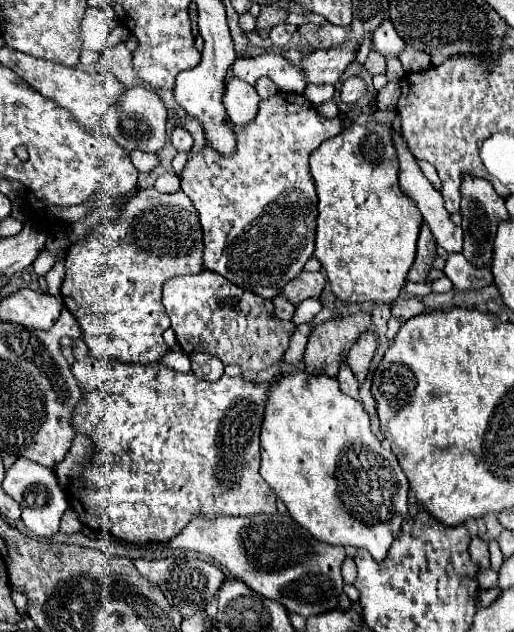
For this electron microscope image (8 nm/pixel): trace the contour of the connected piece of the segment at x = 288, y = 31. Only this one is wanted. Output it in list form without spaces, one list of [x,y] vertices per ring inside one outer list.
[[[282,23],[282,25],[276,25],[276,27],[270,31],[270,39],[272,39],[274,47],[278,47],[278,49],[286,47],[294,31],[296,31],[296,25],[290,25],[290,23]]]

